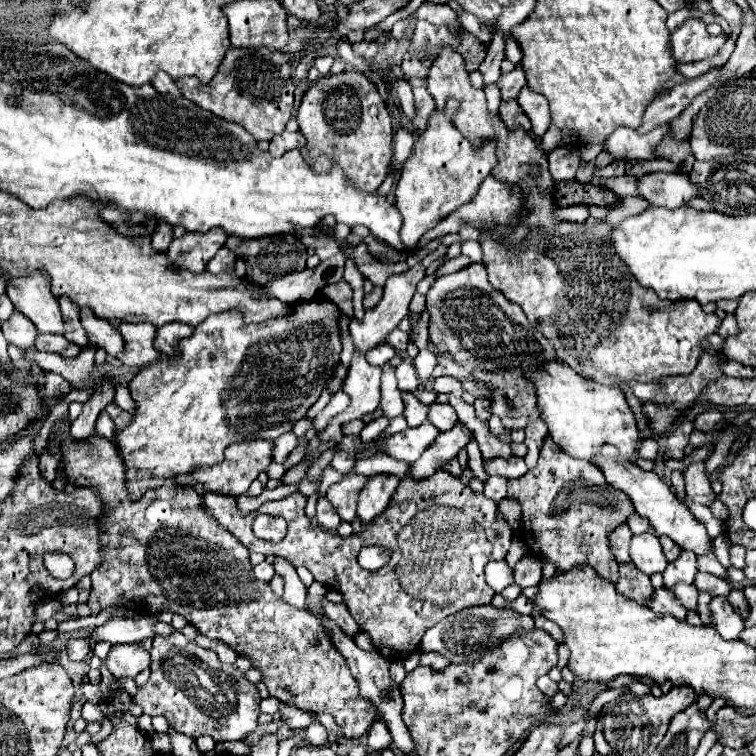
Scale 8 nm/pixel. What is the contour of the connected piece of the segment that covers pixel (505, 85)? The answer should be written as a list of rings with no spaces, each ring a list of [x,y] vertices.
[[[516,67],[512,73],[508,75],[502,75],[498,79],[498,87],[500,87],[500,93],[504,99],[512,99],[512,97],[518,97],[520,89],[526,85],[526,77],[524,77],[524,71],[520,67]]]

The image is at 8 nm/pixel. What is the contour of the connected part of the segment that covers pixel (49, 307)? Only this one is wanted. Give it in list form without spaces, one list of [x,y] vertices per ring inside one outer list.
[[[32,273],[30,277],[10,279],[6,295],[14,307],[36,325],[40,333],[64,333],[60,305],[50,293],[50,279],[46,273]]]

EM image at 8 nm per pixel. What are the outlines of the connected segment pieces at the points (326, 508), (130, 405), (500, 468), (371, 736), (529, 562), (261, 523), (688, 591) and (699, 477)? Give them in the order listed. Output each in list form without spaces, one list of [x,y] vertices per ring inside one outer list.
[[[320,499],[320,501],[318,501],[316,521],[318,521],[318,527],[322,527],[324,531],[336,533],[338,525],[340,525],[340,517],[338,517],[338,513],[334,511],[334,507],[330,505],[330,501],[326,501],[326,499]]]
[[[123,385],[117,387],[115,390],[114,401],[121,409],[132,414],[135,412],[135,402],[130,396],[130,392],[127,387]]]
[[[510,455],[508,459],[496,457],[494,461],[486,461],[484,463],[484,469],[486,469],[488,475],[500,475],[500,477],[506,477],[506,479],[522,477],[528,471],[524,459],[522,457],[516,457],[516,455]]]
[[[374,721],[374,725],[370,727],[370,733],[366,735],[366,743],[372,751],[384,751],[386,747],[390,747],[392,737],[390,731],[386,729],[386,725],[382,725],[382,721]]]
[[[524,555],[514,569],[514,583],[520,587],[532,587],[542,581],[542,563],[534,555]]]
[[[260,515],[258,519],[254,519],[252,529],[254,529],[254,535],[260,539],[282,541],[286,535],[286,521],[272,515]]]
[[[678,585],[678,589],[674,589],[674,595],[686,609],[698,609],[698,589],[694,585]]]
[[[692,463],[684,473],[684,481],[688,501],[700,505],[712,505],[716,495],[710,489],[710,479],[704,475],[704,463]]]

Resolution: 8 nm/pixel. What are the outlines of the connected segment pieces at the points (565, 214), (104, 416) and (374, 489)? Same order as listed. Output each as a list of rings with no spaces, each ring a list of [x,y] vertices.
[[[574,205],[574,207],[566,207],[566,209],[558,209],[556,217],[562,221],[574,221],[574,223],[584,223],[588,217],[588,209],[586,205]]]
[[[102,411],[98,421],[96,421],[96,433],[100,437],[106,437],[106,439],[114,437],[114,423],[112,423],[112,419],[110,419],[110,415],[106,411]]]
[[[386,475],[386,477],[374,477],[366,489],[362,489],[362,497],[358,501],[358,517],[362,525],[370,525],[378,515],[386,511],[386,507],[392,501],[392,495],[396,493],[398,477]]]

